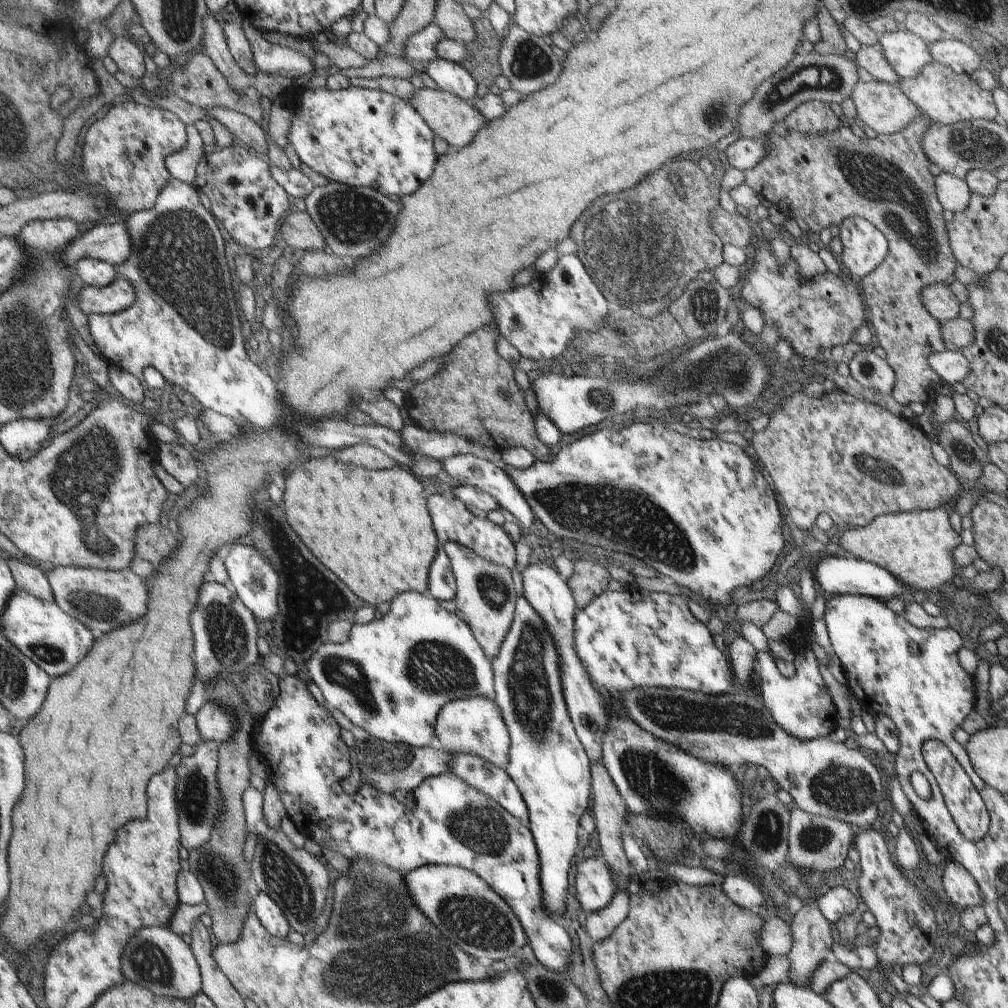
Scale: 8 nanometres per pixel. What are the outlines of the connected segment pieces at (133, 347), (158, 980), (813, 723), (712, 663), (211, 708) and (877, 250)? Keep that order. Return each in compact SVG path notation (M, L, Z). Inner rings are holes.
M173 178L163 193L159 196L156 208L138 211L125 218L134 240L134 252L130 260L118 268L118 274L124 274L126 280L135 283L139 290L139 300L136 304L116 314L94 314L88 316L89 328L98 352L106 357L112 367L120 367L144 379L144 370L156 368L164 376L168 386L182 386L194 394L206 409L212 408L220 414L232 416L242 426L256 426L266 432L274 428L286 428L286 432L298 434L302 446L310 448L344 448L354 446L358 442L370 444L394 459L396 463L410 468L416 456L402 450L400 431L390 430L382 425L360 426L344 416L314 420L310 416L300 416L280 392L276 380L268 376L246 350L240 306L236 298L236 290L232 284L232 272L226 260L226 242L220 230L220 224L212 210L200 200L198 190L183 180Z
M170 927L144 928L132 938L124 958L124 974L130 981L142 984L160 996L188 999L205 993L203 967L192 944L172 932Z
M806 641L801 651L796 654L794 663L794 676L784 677L768 652L757 652L756 674L761 676L758 682L761 698L771 712L772 718L784 729L784 732L804 740L828 737L837 728L838 714L832 704L832 695L818 669L818 661L810 641Z
M633 586L619 592L607 590L580 610L579 617L575 618L576 647L588 668L588 676L595 679L601 693L618 699L624 692L640 686L660 686L720 696L726 694L726 690L730 691L734 682L732 666L730 662L726 664L726 656L714 644L706 624L696 620L688 610L688 600L690 598L686 594L672 596Z
M208 700L197 716L204 741L216 740L222 745L227 745L242 730L240 712L234 706L228 708L224 704L216 704L214 700Z
M852 217L839 225L843 244L839 262L852 277L863 279L888 256L888 240L876 226L862 217Z

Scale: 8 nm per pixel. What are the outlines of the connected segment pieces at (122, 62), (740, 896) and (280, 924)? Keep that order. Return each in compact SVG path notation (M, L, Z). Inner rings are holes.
M117 37L111 44L109 55L116 63L119 63L122 72L134 76L136 80L142 80L148 72L145 50L147 48L141 46L138 42L127 37Z
M728 873L726 878L724 878L724 884L722 884L722 888L724 890L724 894L728 894L728 898L732 900L732 902L736 902L736 904L746 908L756 908L756 906L762 906L764 909L765 906L765 899L764 899L764 892L761 892L760 886L754 880L745 877L742 874L732 874Z
M258 891L255 902L255 913L260 917L264 926L280 938L288 938L292 932L291 920L286 912L280 908L280 904L268 894L268 892Z

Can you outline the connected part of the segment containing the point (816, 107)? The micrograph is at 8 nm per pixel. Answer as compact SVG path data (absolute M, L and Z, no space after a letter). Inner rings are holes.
M808 101L800 103L796 110L790 112L788 118L784 118L784 123L804 134L826 134L834 132L841 125L841 120L836 118L829 103Z

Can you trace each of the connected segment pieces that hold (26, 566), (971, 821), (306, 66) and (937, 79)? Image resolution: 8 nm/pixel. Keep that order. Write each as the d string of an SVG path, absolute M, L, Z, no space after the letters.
M27 555L22 558L11 556L11 566L18 582L17 588L26 588L30 594L36 594L44 600L56 601L56 593L48 572L42 570L34 558Z
M936 739L927 741L923 749L923 754L942 792L944 804L946 804L962 836L969 842L982 840L982 838L988 834L991 820L986 803L982 796L980 796L978 790L976 790L974 784L972 784L971 778L966 774L962 765L954 758L950 749L943 742Z
M251 42L254 49L254 62L258 64L258 74L282 74L297 79L304 74L318 73L314 68L314 58L300 50L286 48L273 42Z
M938 61L926 64L918 76L898 80L898 88L907 96L918 109L921 110L932 122L952 124L960 120L982 119L999 120L998 110L994 104L993 93L980 88L970 75L956 72Z

